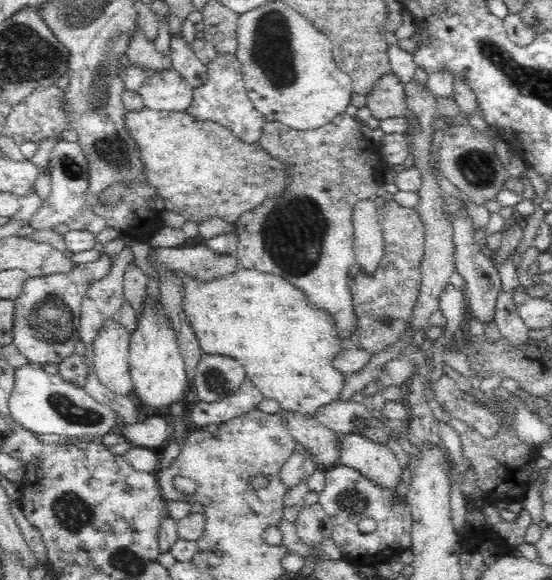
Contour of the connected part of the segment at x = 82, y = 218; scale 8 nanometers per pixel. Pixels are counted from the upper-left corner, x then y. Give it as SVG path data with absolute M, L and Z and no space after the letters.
M58 139L49 154L49 174L51 191L48 198L43 200L38 212L32 215L28 226L36 230L50 230L56 224L66 224L68 228L86 230L97 235L106 226L105 220L94 214L85 201L85 194L89 185L89 162L86 155L75 142Z

